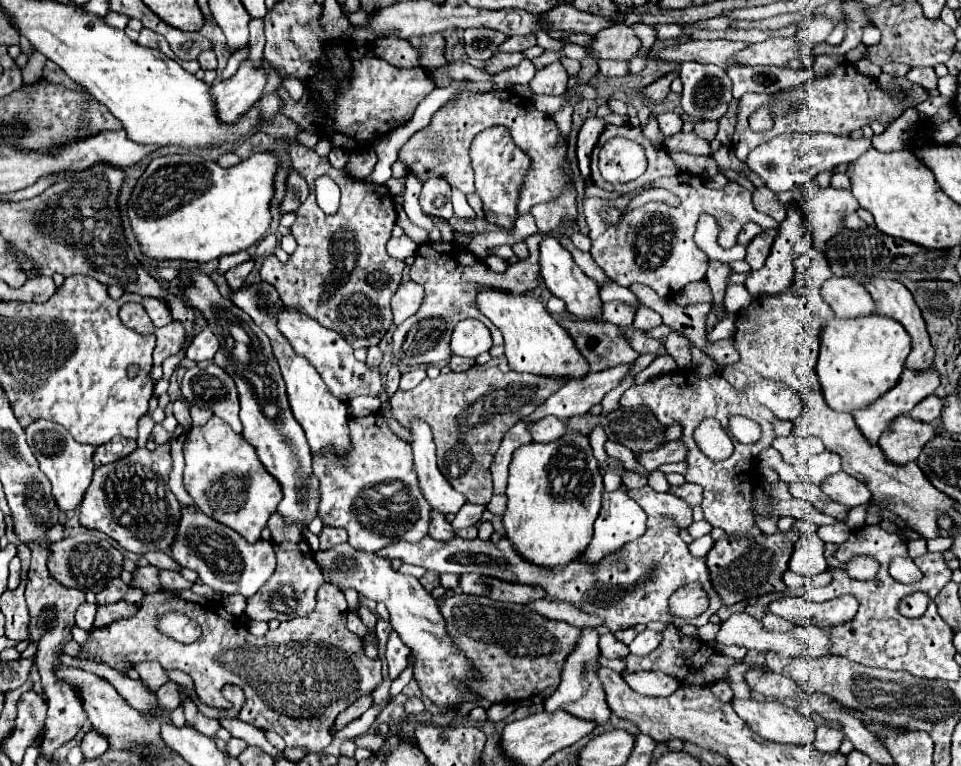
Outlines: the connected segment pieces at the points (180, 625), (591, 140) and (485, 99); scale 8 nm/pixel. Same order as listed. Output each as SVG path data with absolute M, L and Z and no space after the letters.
M169 612L159 620L159 630L179 642L193 642L201 636L201 628L197 622L189 620L181 612Z
M611 114L607 118L587 118L579 130L577 136L577 160L579 160L579 170L581 176L587 180L589 178L589 154L597 142L597 134L601 134L601 126L607 124L625 124L629 118L619 116L619 114Z
M499 90L499 92L487 92L487 94L471 94L463 92L457 100L441 106L431 122L415 132L399 150L399 160L407 166L411 174L415 174L421 182L427 182L429 178L445 178L453 188L461 190L465 196L473 194L473 170L469 160L469 146L475 134L485 130L487 126L503 124L511 130L511 136L515 144L525 150L533 166L529 170L529 178L525 178L523 196L519 200L517 214L527 214L535 204L551 202L553 198L567 192L567 174L563 172L565 164L565 152L567 144L561 138L561 132L555 124L555 120L543 112L539 112L531 98L517 96L511 90Z

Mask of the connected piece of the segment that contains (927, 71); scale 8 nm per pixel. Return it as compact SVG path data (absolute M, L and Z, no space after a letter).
M911 68L907 74L907 80L917 82L927 90L933 90L937 86L937 74L933 68Z

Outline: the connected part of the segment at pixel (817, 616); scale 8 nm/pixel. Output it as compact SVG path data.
M845 594L823 604L811 602L805 596L781 596L767 606L767 612L777 614L793 624L811 624L811 626L833 626L851 620L857 614L859 602L855 596Z

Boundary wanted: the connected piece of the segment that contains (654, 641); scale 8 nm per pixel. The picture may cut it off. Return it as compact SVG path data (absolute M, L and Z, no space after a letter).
M647 628L635 636L635 640L629 644L629 650L631 650L631 654L643 656L643 654L649 654L651 650L655 650L659 646L659 642L661 642L661 632Z

